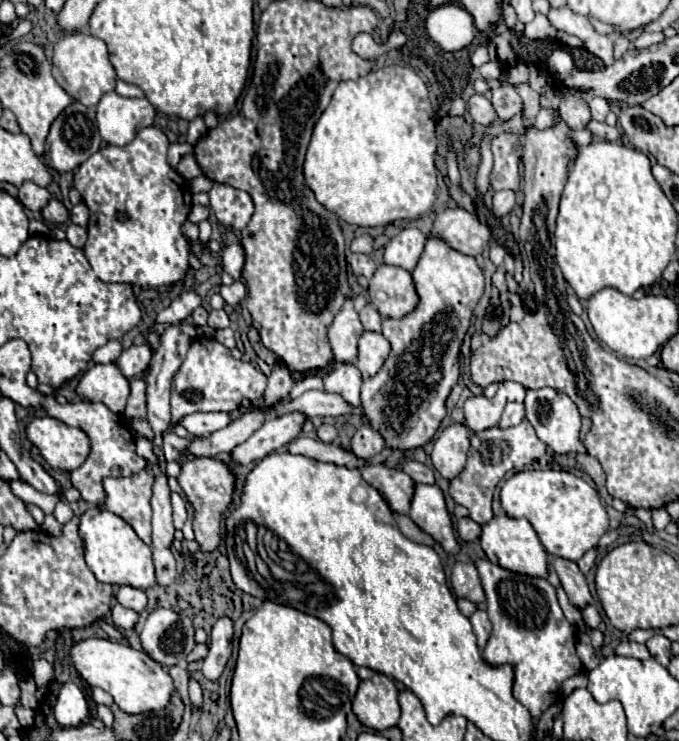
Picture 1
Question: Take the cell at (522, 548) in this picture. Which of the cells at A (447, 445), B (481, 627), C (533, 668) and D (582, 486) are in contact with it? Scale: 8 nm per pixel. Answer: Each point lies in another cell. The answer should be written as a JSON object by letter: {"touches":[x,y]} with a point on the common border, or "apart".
{"A":"apart","B":"apart","C":{"touches":[514,571]},"D":{"touches":[531,527]}}

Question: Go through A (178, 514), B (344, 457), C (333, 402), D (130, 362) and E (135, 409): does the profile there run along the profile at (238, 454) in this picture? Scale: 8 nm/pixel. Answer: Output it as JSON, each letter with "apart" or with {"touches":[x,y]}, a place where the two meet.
{"A":"apart","B":{"touches":[292,441]},"C":{"touches":[289,412]},"D":"apart","E":"apart"}

